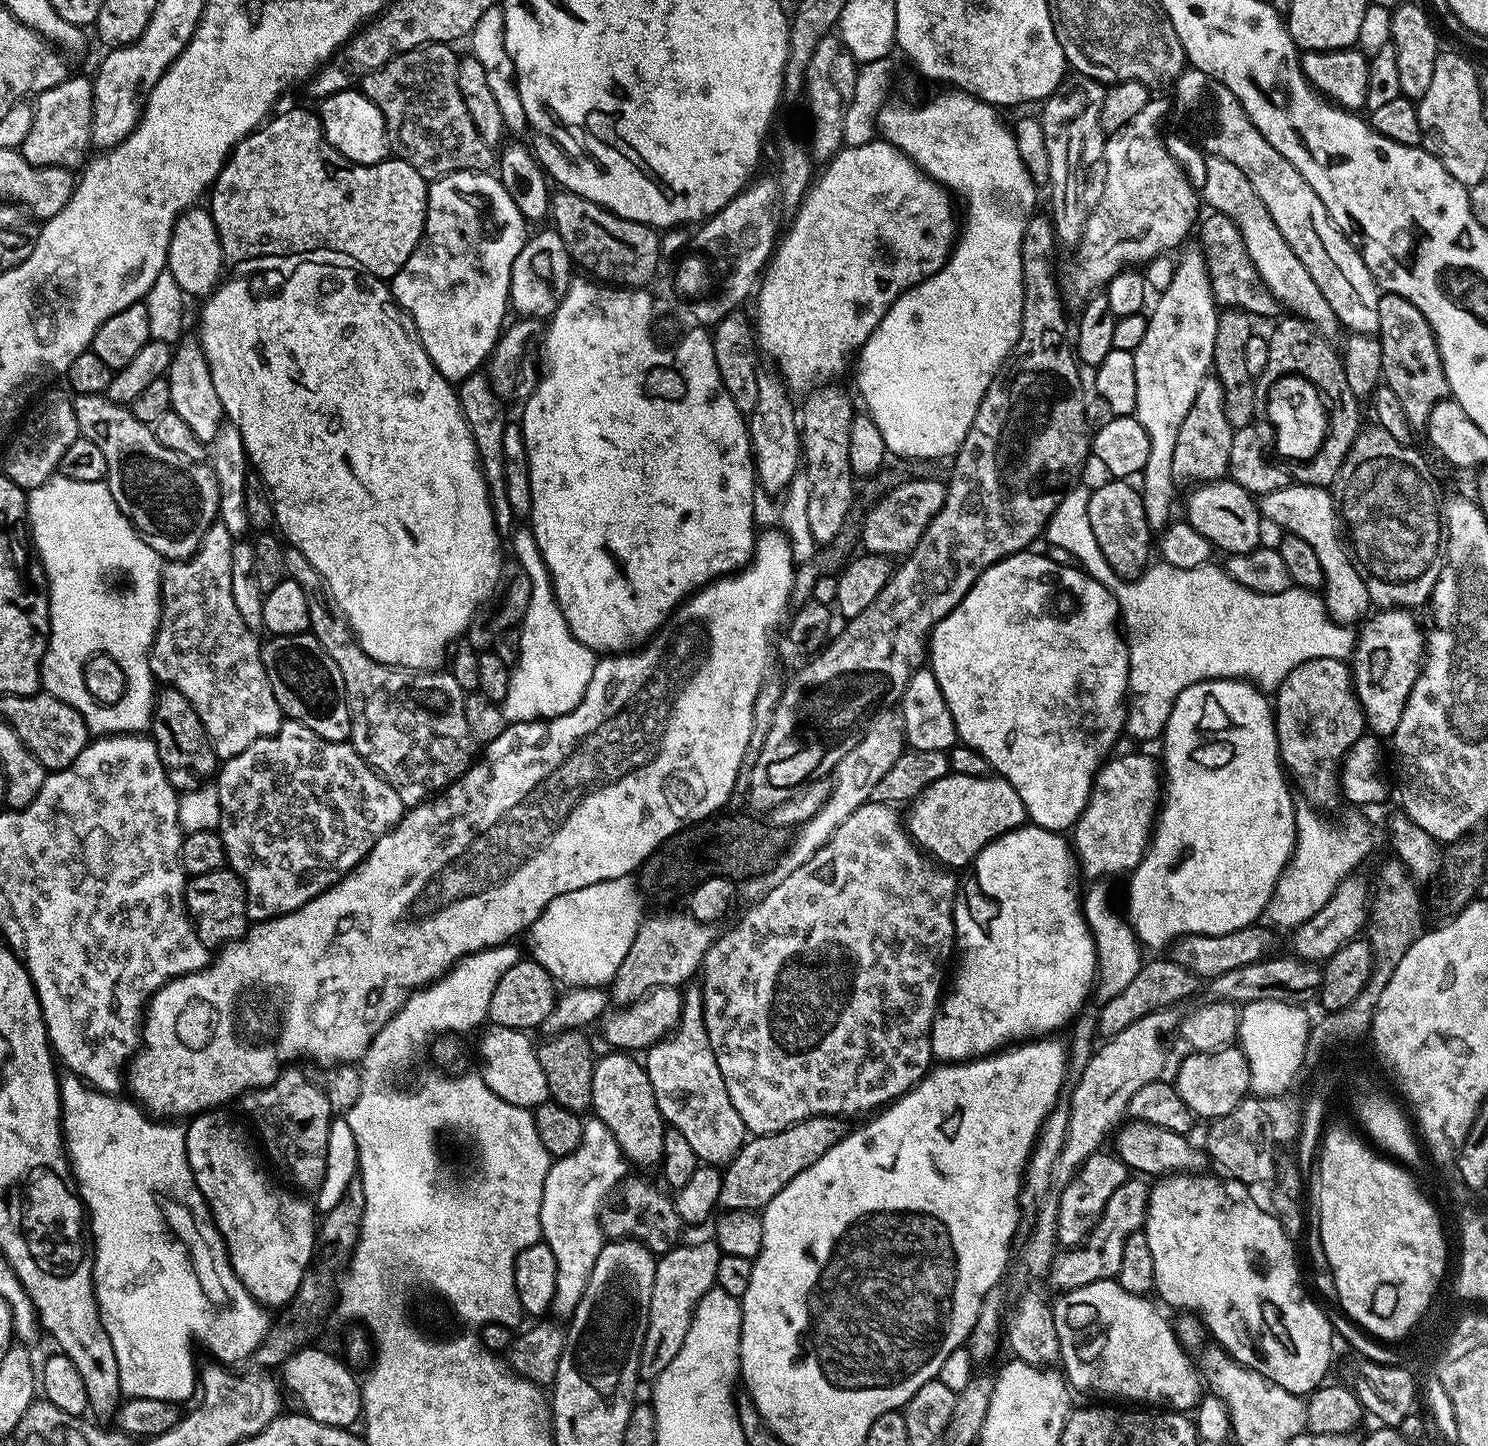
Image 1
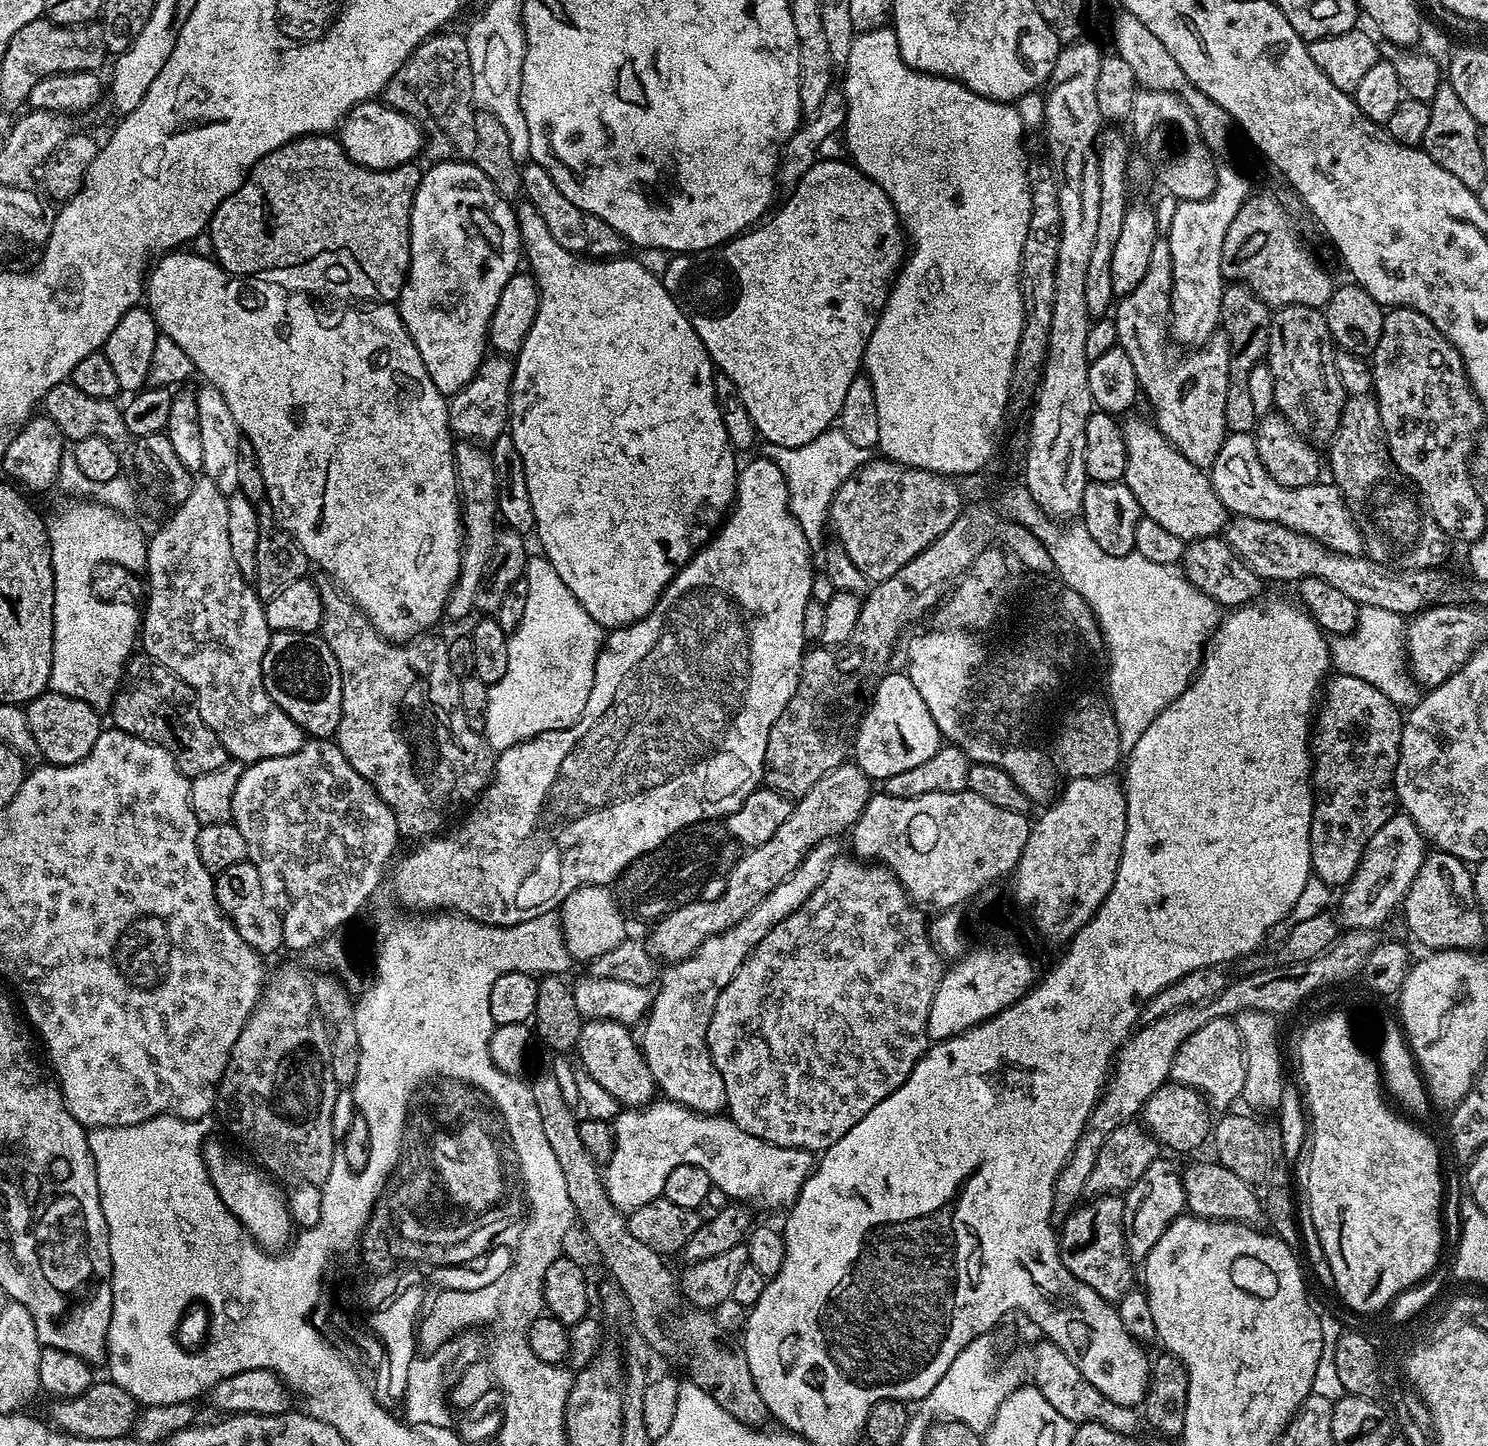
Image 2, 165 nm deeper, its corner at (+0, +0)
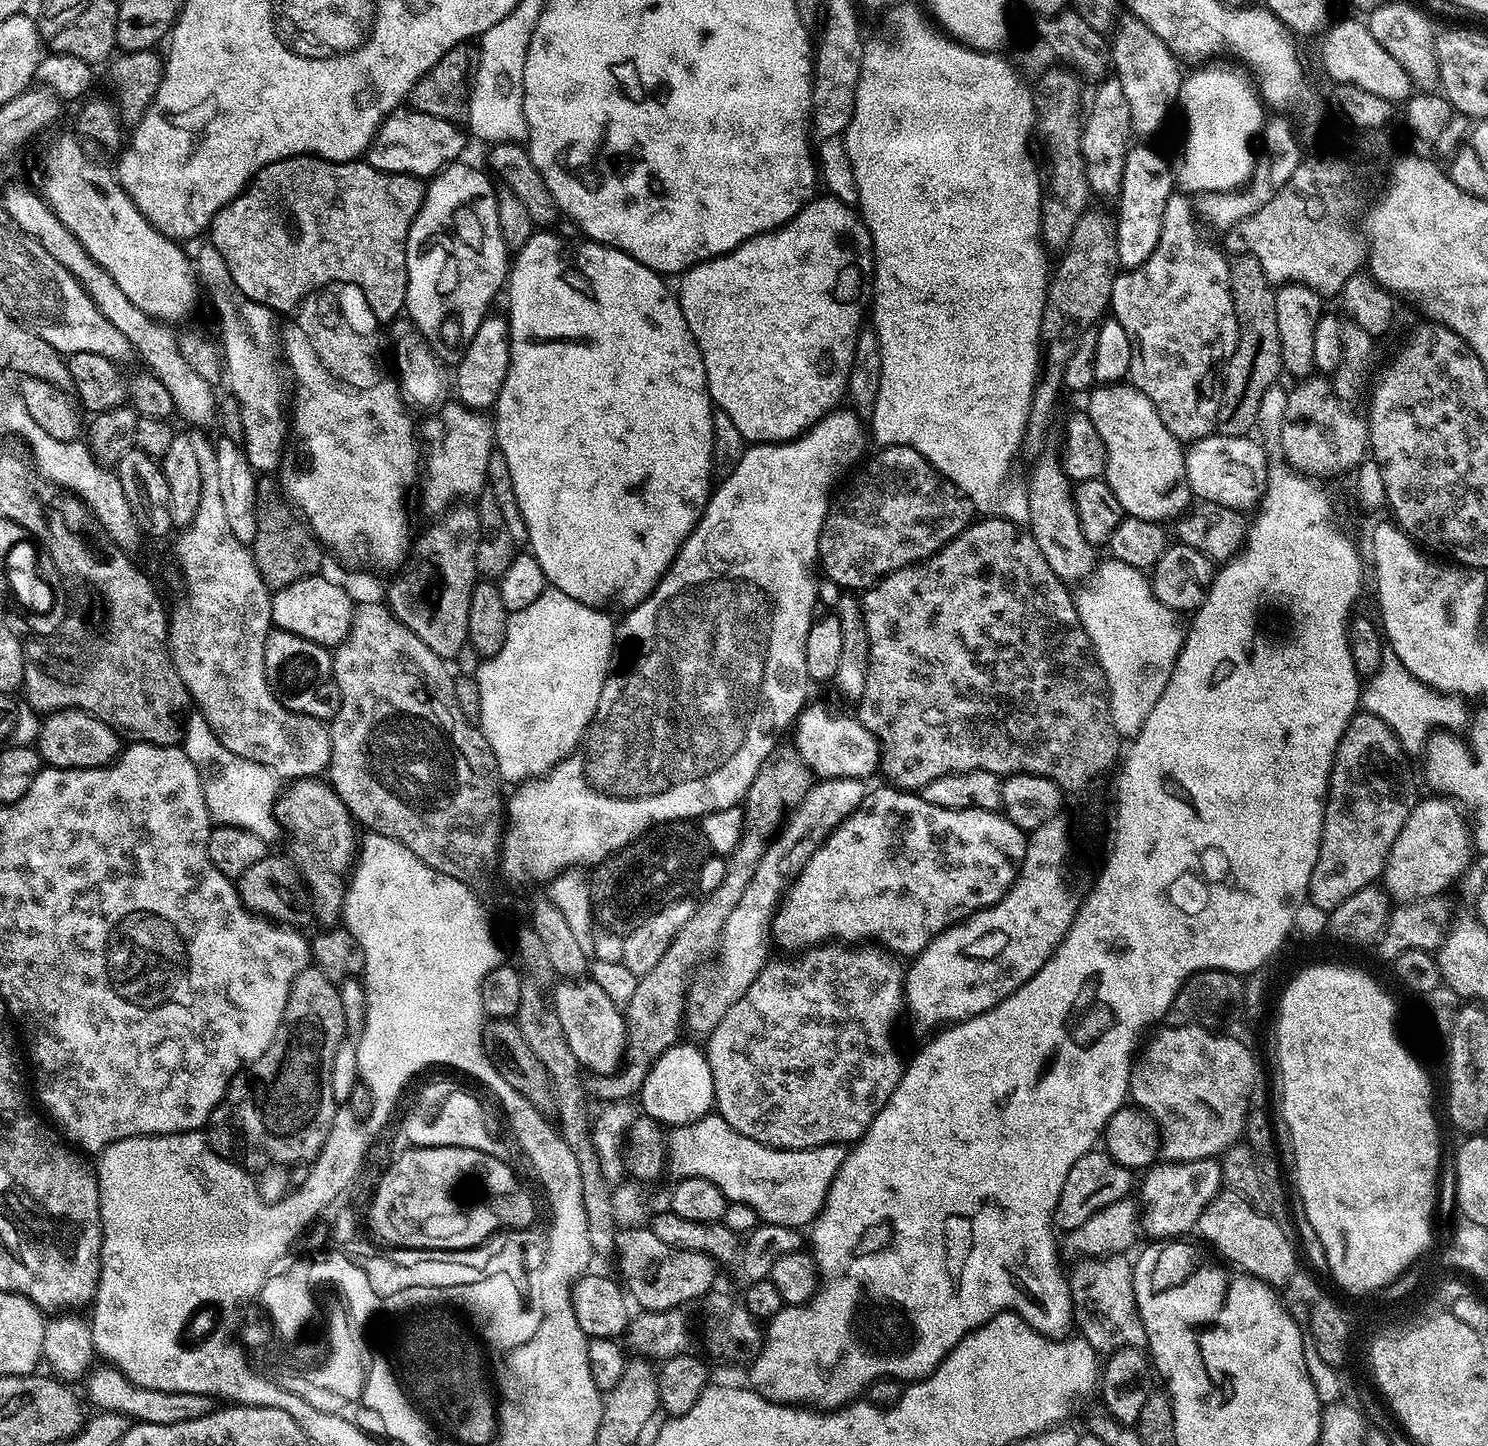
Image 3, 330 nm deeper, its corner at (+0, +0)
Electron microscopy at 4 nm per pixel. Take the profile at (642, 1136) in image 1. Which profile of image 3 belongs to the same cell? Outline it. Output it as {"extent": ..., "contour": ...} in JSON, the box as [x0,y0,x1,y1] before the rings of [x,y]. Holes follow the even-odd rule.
{"extent":[554,982,628,1076],"contour":[[[560,982],[555,985],[554,1007],[558,1022],[562,1022],[566,1042],[570,1042],[570,1050],[574,1050],[574,1058],[578,1058],[581,1069],[597,1076],[610,1076],[620,1071],[628,1045],[624,1014],[619,1007],[616,1009],[615,1002],[608,997],[602,985],[580,983],[584,982]]]}

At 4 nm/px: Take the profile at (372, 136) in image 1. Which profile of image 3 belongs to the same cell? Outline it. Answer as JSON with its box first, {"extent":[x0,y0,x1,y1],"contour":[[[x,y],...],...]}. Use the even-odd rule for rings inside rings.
{"extent":[366,106,464,178],"contour":[[[404,106],[380,123],[376,137],[366,153],[366,163],[383,172],[407,172],[410,176],[431,178],[461,159],[464,136],[455,124]]]}

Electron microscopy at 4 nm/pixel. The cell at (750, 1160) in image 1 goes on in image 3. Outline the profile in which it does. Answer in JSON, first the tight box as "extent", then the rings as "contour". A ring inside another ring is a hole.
{"extent":[615,1226,718,1312],"contour":[[[648,1226],[617,1231],[615,1259],[620,1260],[619,1279],[627,1295],[650,1312],[679,1309],[699,1296],[707,1297],[713,1291],[718,1268],[717,1261],[705,1252],[668,1248]]]}

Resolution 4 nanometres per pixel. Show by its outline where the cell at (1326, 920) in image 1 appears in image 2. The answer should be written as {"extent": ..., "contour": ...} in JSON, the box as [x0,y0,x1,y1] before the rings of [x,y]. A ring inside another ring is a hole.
{"extent":[1338,814,1426,932],"contour":[[[1394,814],[1390,817],[1383,826],[1380,827],[1378,830],[1378,834],[1374,834],[1374,838],[1370,838],[1370,842],[1366,846],[1366,850],[1364,851],[1364,856],[1360,859],[1360,869],[1357,870],[1353,876],[1352,881],[1349,884],[1345,884],[1342,888],[1342,891],[1339,893],[1338,896],[1338,904],[1340,900],[1340,912],[1338,911],[1338,920],[1341,925],[1345,929],[1348,930],[1366,930],[1367,932],[1379,929],[1379,924],[1384,924],[1387,922],[1388,919],[1392,916],[1392,911],[1399,909],[1404,902],[1404,896],[1410,890],[1410,886],[1414,882],[1415,876],[1418,874],[1420,868],[1423,866],[1424,859],[1426,857],[1426,851],[1424,851],[1424,847],[1426,847],[1426,841],[1424,835],[1420,833],[1419,826],[1406,814]]]}

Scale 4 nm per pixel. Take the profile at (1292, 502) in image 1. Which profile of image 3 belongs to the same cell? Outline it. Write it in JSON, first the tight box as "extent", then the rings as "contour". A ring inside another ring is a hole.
{"extent":[1184,435,1270,510],"contour":[[[1251,435],[1207,436],[1187,449],[1184,461],[1188,485],[1197,501],[1237,510],[1255,509],[1263,501],[1269,482],[1270,457]]]}

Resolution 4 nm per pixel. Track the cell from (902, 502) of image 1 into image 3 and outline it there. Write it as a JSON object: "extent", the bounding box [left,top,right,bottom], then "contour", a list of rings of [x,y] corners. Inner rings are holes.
{"extent":[818,446,974,590],"contour":[[[894,446],[893,448],[881,447],[879,451],[880,453],[878,453],[844,489],[841,487],[839,491],[835,493],[834,499],[828,505],[826,518],[822,522],[822,530],[820,531],[820,558],[818,564],[822,572],[824,568],[825,574],[828,575],[838,587],[844,588],[840,590],[856,590],[852,588],[867,590],[871,588],[873,584],[878,583],[883,576],[889,576],[890,573],[896,572],[899,568],[910,568],[913,564],[927,561],[929,558],[937,555],[944,545],[952,541],[959,532],[964,531],[974,520],[974,509],[971,500],[958,490],[958,486],[954,486],[954,482],[950,482],[941,472],[932,467],[926,458],[922,458],[922,454],[918,454],[918,450],[907,448],[906,446]]]}

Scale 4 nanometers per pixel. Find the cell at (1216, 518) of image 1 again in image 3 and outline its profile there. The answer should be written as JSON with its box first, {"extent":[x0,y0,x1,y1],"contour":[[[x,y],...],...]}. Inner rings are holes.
{"extent":[1086,382,1194,522],"contour":[[[1128,382],[1093,387],[1086,398],[1088,398],[1086,405],[1088,417],[1090,422],[1094,422],[1098,434],[1102,434],[1102,442],[1108,455],[1108,465],[1103,479],[1108,481],[1110,490],[1114,490],[1114,498],[1118,498],[1125,513],[1157,522],[1169,522],[1168,520],[1172,519],[1175,521],[1183,517],[1194,500],[1186,474],[1184,461],[1186,452],[1181,441],[1176,440],[1174,434],[1166,430],[1166,426],[1162,426],[1162,418],[1158,418],[1158,410],[1154,410],[1150,398],[1146,398],[1146,394],[1142,394]]]}

